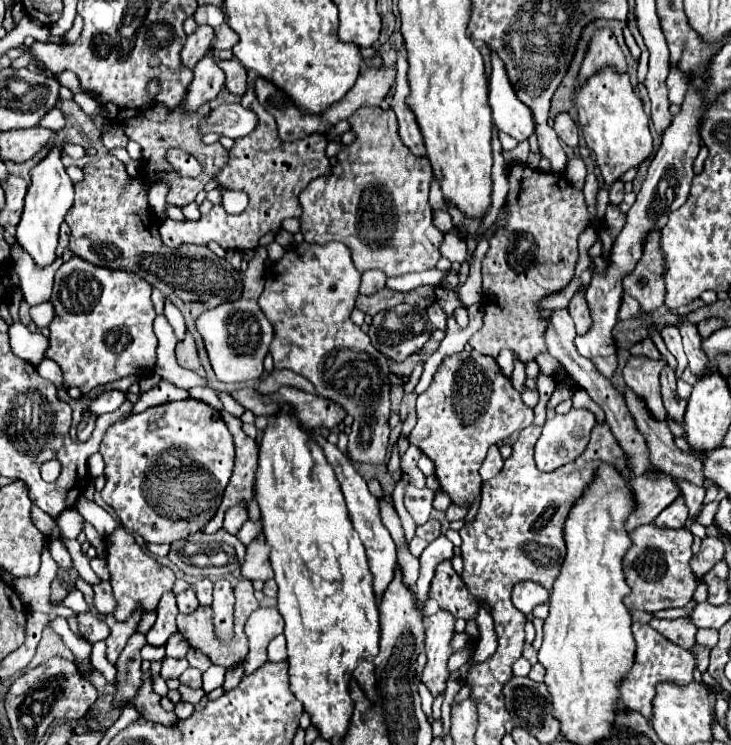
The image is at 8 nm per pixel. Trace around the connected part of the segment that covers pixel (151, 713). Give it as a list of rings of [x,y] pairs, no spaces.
[[[145,677],[145,681],[143,681],[143,685],[141,685],[141,689],[139,689],[133,705],[137,707],[137,711],[139,711],[143,717],[147,717],[147,719],[151,719],[151,721],[159,721],[159,723],[165,723],[165,725],[175,723],[175,721],[177,721],[177,715],[175,715],[175,713],[167,713],[167,711],[159,705],[159,699],[161,699],[161,697],[153,691],[153,681],[151,681],[151,677]]]

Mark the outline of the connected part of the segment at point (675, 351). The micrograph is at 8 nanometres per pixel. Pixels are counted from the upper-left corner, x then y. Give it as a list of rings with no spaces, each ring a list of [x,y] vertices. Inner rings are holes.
[[[667,327],[661,331],[661,337],[667,345],[667,349],[671,351],[671,355],[677,359],[677,367],[675,367],[675,377],[679,379],[683,375],[683,371],[687,369],[687,357],[683,353],[683,345],[681,345],[681,335],[677,327]]]

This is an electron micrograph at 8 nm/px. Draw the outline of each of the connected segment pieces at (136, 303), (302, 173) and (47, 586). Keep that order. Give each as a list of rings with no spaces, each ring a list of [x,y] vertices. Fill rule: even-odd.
[[[71,257],[55,273],[55,287],[51,295],[55,317],[49,325],[49,346],[45,351],[47,359],[53,359],[63,371],[63,387],[77,387],[81,393],[89,393],[101,383],[111,383],[127,375],[149,373],[155,367],[157,337],[153,333],[155,309],[151,303],[151,285],[137,277],[137,273],[115,271],[97,267],[79,257]]]
[[[253,83],[249,85],[247,93],[243,95],[243,103],[247,109],[253,109],[259,117],[257,129],[237,139],[235,147],[229,151],[229,163],[223,167],[223,171],[215,177],[221,185],[227,189],[241,189],[249,195],[249,205],[243,213],[231,215],[223,211],[221,205],[213,205],[213,209],[202,215],[199,221],[174,221],[167,219],[159,225],[161,239],[171,249],[177,249],[177,245],[207,245],[209,241],[219,243],[223,249],[243,251],[243,249],[255,249],[259,245],[259,239],[273,231],[277,233],[281,229],[281,221],[287,217],[301,217],[301,205],[299,205],[299,193],[317,177],[327,175],[331,171],[329,159],[325,157],[327,139],[323,135],[309,135],[301,141],[283,143],[277,135],[277,127],[273,121],[273,115],[269,115],[263,105],[257,101]]]
[[[45,545],[45,553],[43,553],[43,561],[41,561],[41,573],[33,579],[31,577],[17,579],[15,591],[31,611],[43,611],[43,613],[49,613],[51,617],[77,616],[70,608],[51,605],[49,595],[51,595],[51,583],[55,577],[57,577],[57,563],[51,557],[49,545]]]

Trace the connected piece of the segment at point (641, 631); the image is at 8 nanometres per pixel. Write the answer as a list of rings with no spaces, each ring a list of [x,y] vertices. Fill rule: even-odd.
[[[633,623],[633,635],[635,635],[635,641],[637,641],[637,655],[635,655],[633,669],[629,671],[629,675],[621,683],[621,701],[631,711],[637,711],[645,719],[651,719],[651,711],[653,711],[651,701],[655,697],[655,685],[663,683],[663,681],[669,681],[669,683],[675,683],[675,685],[689,685],[689,681],[693,681],[695,659],[691,657],[689,651],[671,643],[669,639],[665,639],[661,633],[657,633],[649,625]]]

